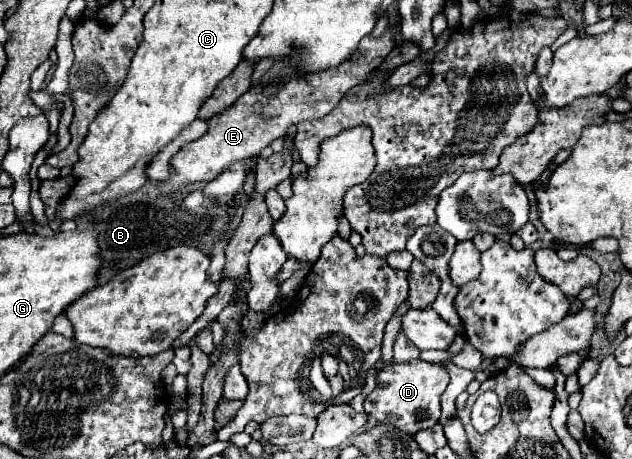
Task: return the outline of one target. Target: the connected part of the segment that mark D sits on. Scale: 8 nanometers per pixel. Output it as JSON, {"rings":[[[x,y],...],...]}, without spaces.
{"rings":[[[410,360],[408,364],[388,364],[378,372],[376,388],[366,396],[366,412],[382,424],[394,424],[396,428],[416,434],[418,430],[432,428],[438,424],[440,408],[438,400],[450,382],[450,374],[442,364],[432,364],[424,360]]]}

